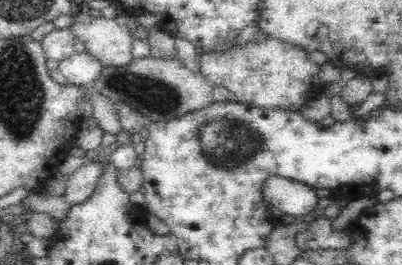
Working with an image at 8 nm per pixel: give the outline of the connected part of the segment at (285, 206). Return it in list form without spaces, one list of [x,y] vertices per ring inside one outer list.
[[[270,176],[261,194],[266,207],[270,204],[280,212],[298,219],[312,212],[318,202],[318,196],[310,186],[280,176]]]

